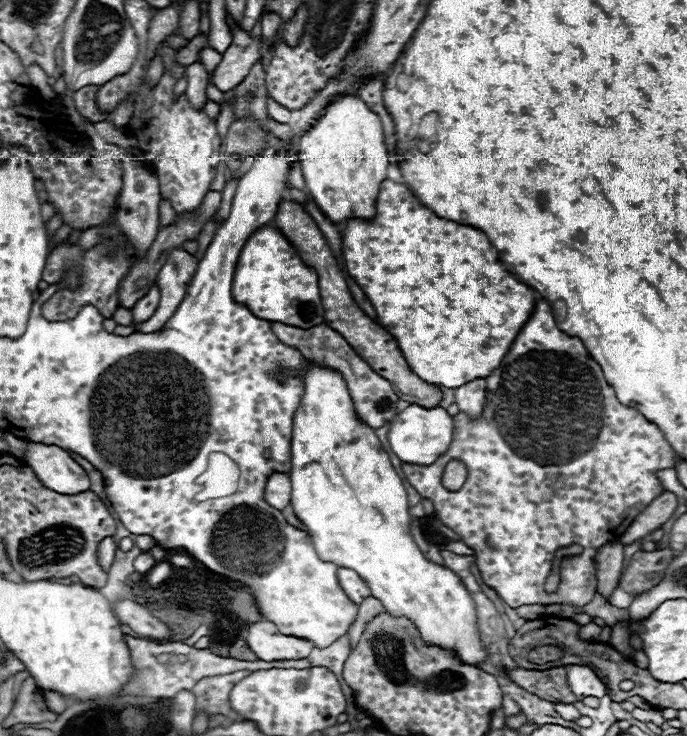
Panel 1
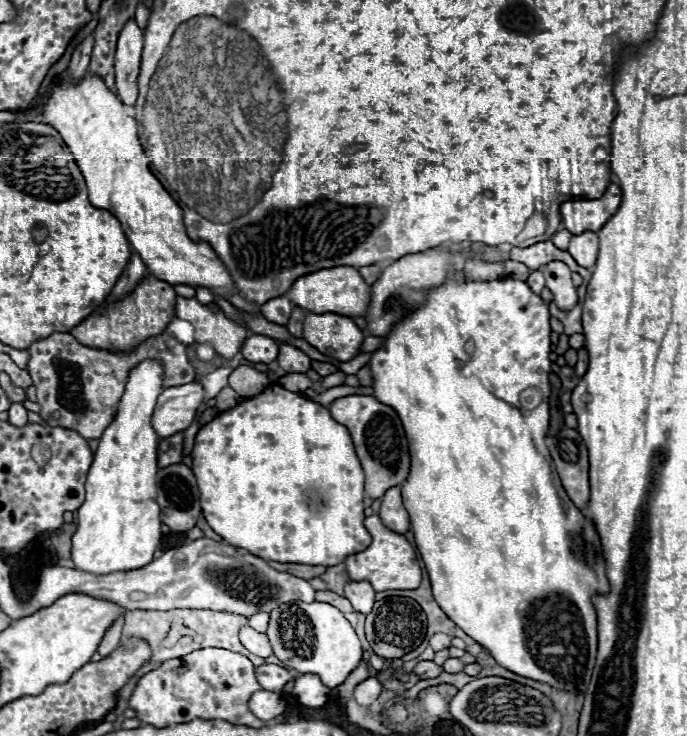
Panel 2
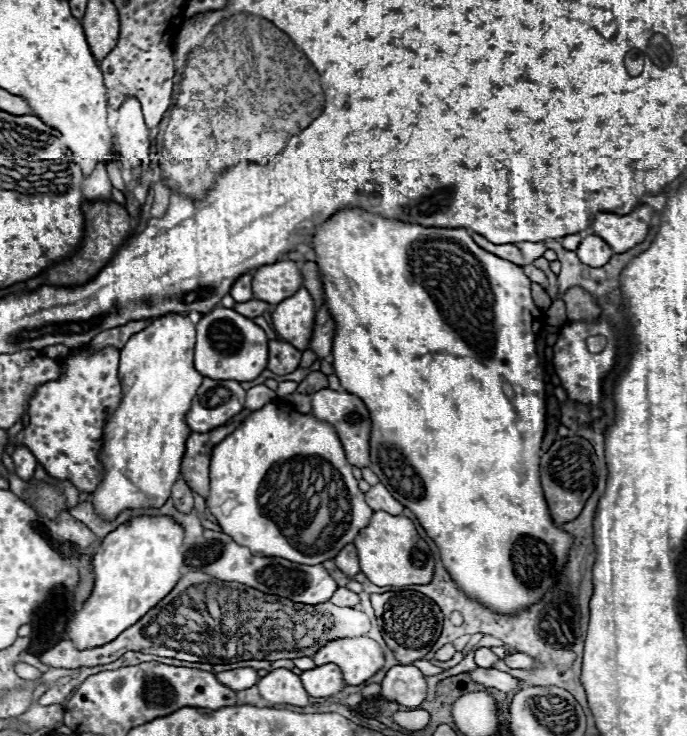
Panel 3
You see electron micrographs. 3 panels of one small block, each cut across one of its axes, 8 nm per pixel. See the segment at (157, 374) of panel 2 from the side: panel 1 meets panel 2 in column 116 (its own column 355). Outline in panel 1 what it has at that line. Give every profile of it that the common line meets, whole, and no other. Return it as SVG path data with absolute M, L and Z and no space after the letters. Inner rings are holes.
M306 360L304 394L292 418L290 462L290 504L294 514L306 524L320 558L334 562L336 566L356 570L360 578L368 582L372 596L382 602L384 610L396 616L408 616L416 622L424 642L456 650L464 664L478 666L478 662L486 658L486 650L476 630L474 600L452 570L428 562L418 550L410 534L412 516L408 512L410 506L402 480L396 474L388 454L382 450L376 430L358 418L344 376L330 366L318 366L316 362Z

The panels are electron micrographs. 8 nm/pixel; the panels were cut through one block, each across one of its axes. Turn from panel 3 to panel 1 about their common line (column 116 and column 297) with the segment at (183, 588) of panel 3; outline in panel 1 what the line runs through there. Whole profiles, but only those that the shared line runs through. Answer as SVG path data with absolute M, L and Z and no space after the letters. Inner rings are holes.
M268 620L254 622L248 628L246 642L248 642L250 650L260 660L266 660L266 662L306 658L310 654L310 650L314 648L314 644L310 640L280 634L278 628Z

